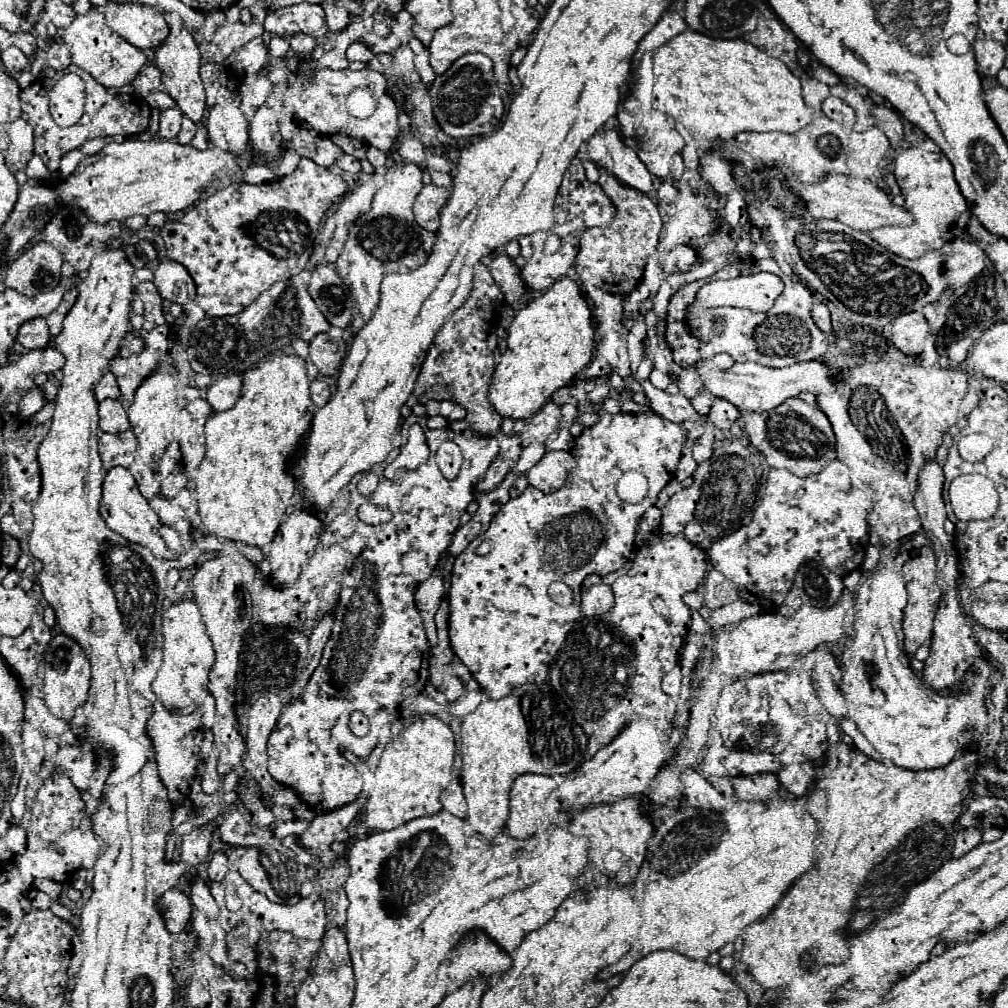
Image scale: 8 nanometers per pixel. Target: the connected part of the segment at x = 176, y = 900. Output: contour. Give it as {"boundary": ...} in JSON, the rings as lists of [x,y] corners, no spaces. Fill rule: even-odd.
{"boundary":[[[170,888],[158,898],[158,912],[162,912],[168,932],[180,932],[192,914],[192,904],[188,896],[177,888]]]}

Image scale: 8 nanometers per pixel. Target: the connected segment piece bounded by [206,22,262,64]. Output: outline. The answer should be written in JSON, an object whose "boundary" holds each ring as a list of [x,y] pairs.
{"boundary":[[[224,22],[216,28],[214,36],[208,42],[206,54],[214,64],[222,64],[224,60],[228,60],[234,50],[238,50],[240,46],[244,46],[250,38],[256,38],[262,34],[262,26],[248,22]]]}

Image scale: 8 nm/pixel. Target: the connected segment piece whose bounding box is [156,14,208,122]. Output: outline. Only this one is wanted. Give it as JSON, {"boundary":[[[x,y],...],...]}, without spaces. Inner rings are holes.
{"boundary":[[[166,14],[166,22],[170,26],[170,36],[166,38],[166,42],[160,46],[160,50],[156,54],[158,68],[162,70],[164,88],[186,118],[190,118],[192,122],[200,122],[208,110],[204,84],[202,84],[202,78],[198,74],[198,66],[202,62],[202,52],[194,40],[194,32],[190,28],[186,28],[186,24],[180,18]]]}

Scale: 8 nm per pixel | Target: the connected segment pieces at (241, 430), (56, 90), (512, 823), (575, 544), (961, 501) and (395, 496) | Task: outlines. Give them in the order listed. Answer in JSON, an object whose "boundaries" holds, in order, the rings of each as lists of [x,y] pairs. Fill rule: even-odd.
{"boundaries":[[[[272,354],[244,374],[242,394],[230,408],[210,414],[204,426],[206,458],[192,470],[186,468],[202,522],[210,532],[252,546],[266,546],[272,540],[296,492],[296,480],[286,472],[286,458],[310,426],[310,408],[306,360]]],[[[64,74],[50,88],[50,114],[60,126],[74,126],[84,112],[84,80],[76,74]]],[[[522,774],[512,786],[510,798],[510,816],[504,824],[504,832],[522,840],[536,832],[538,810],[546,796],[554,792],[556,782],[546,774]]],[[[598,408],[598,422],[582,430],[570,446],[574,456],[574,468],[566,476],[566,484],[554,492],[540,492],[528,486],[520,496],[510,498],[498,508],[486,532],[476,536],[472,544],[454,560],[454,576],[450,586],[450,622],[448,638],[452,652],[462,660],[470,674],[478,680],[484,694],[490,698],[502,698],[514,686],[528,680],[544,678],[548,662],[557,656],[571,630],[578,610],[578,586],[588,574],[610,574],[620,570],[628,556],[632,542],[638,534],[642,514],[656,502],[658,492],[674,478],[676,462],[680,460],[686,444],[686,430],[654,412],[616,412],[610,414]],[[544,528],[544,560],[538,548],[540,530]],[[482,540],[490,540],[492,550],[486,556],[474,556],[474,546]],[[546,560],[554,560],[552,568]],[[560,580],[570,586],[574,602],[560,606],[548,596],[548,586]]],[[[962,474],[950,482],[950,506],[958,520],[984,520],[998,512],[998,492],[994,484],[980,474]]],[[[466,424],[460,428],[460,450],[462,450],[462,472],[456,480],[444,480],[438,464],[436,464],[436,448],[440,440],[452,440],[454,434],[450,430],[424,430],[426,444],[432,452],[430,460],[422,464],[414,472],[400,472],[396,480],[388,480],[380,476],[380,484],[372,494],[372,502],[376,506],[386,506],[394,516],[392,520],[380,526],[356,526],[356,532],[364,538],[366,550],[356,558],[354,566],[346,572],[342,580],[342,594],[334,608],[334,628],[328,638],[324,656],[318,668],[312,672],[302,696],[294,702],[284,706],[272,734],[268,740],[266,750],[266,770],[270,776],[290,786],[298,798],[316,814],[332,812],[342,808],[344,804],[354,802],[362,792],[362,776],[360,772],[344,760],[338,750],[348,748],[358,758],[368,760],[374,748],[378,746],[380,734],[386,726],[392,726],[405,708],[406,701],[410,701],[419,694],[428,682],[428,652],[430,644],[426,638],[426,630],[418,620],[414,608],[414,588],[422,580],[426,580],[436,566],[440,554],[448,548],[454,532],[460,526],[460,516],[464,514],[466,504],[472,500],[472,484],[482,476],[496,454],[496,442],[492,438],[476,436]],[[352,712],[362,712],[370,722],[370,734],[358,738],[350,732],[348,720]]]]}

